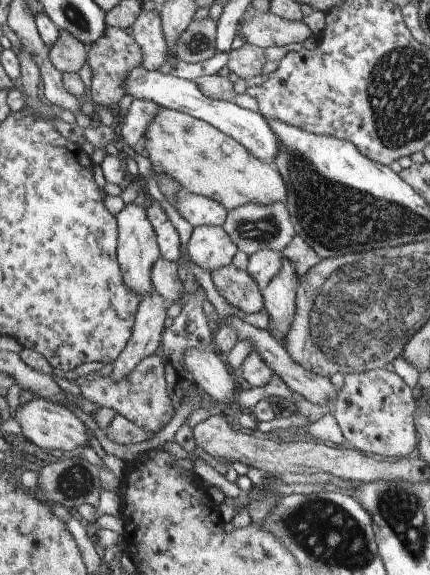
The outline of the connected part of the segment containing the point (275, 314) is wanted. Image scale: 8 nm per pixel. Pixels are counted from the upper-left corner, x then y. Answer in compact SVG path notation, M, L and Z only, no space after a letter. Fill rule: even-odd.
M283 257L278 273L260 290L268 316L265 330L279 343L284 340L295 312L294 300L298 282L294 266Z

